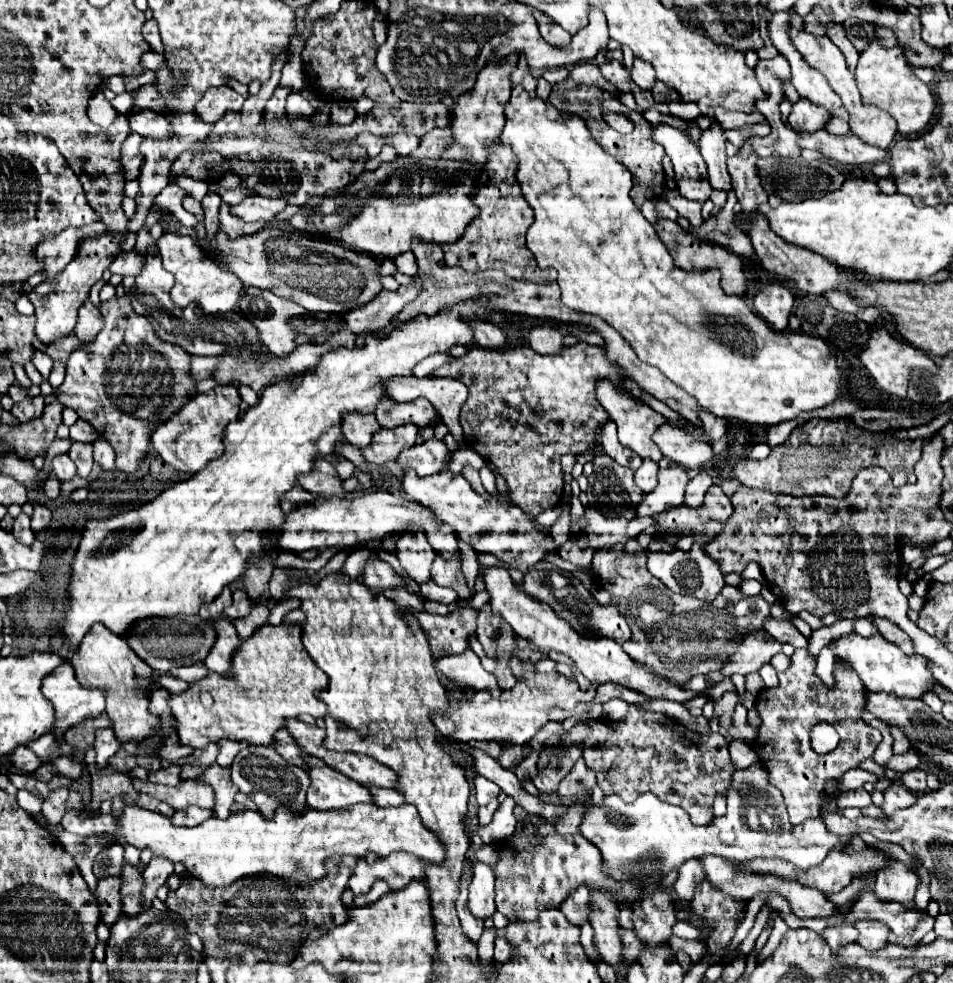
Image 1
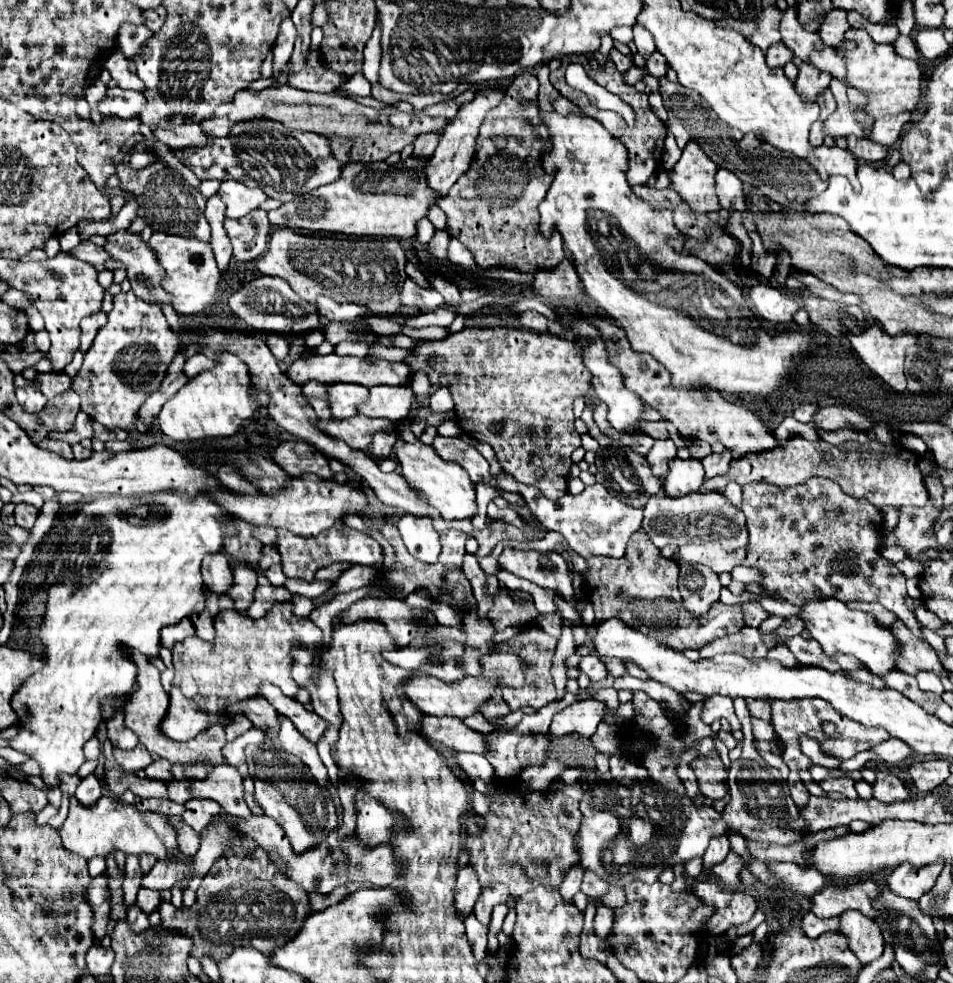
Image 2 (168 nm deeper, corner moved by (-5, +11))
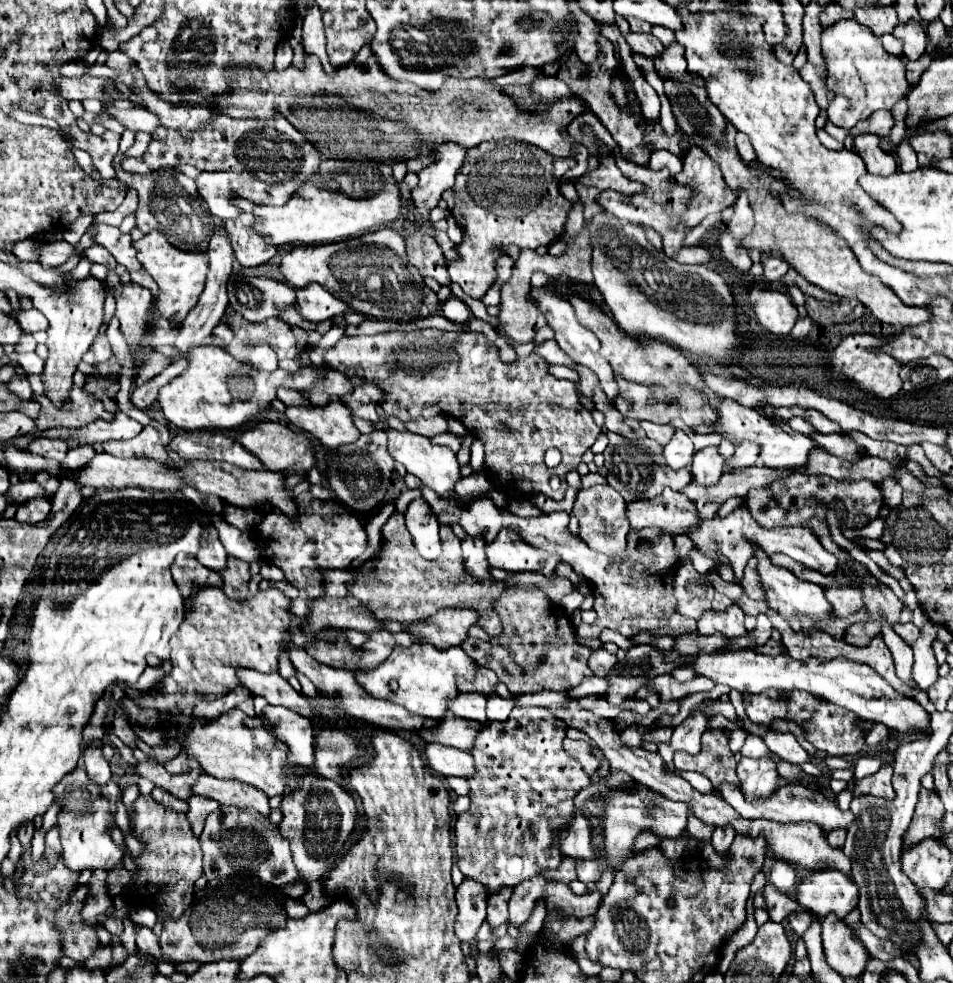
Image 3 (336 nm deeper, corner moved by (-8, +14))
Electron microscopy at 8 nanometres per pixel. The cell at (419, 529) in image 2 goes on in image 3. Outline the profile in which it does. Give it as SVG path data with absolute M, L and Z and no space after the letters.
M422 498L412 500L406 508L406 528L414 538L414 546L426 560L440 556L440 536L438 536L438 516L432 512L430 504Z

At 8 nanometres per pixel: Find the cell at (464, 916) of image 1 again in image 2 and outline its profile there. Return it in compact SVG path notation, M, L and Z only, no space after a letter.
M469 913L469 917L465 917L465 929L467 939L473 947L473 955L477 961L481 961L487 953L487 927L481 925L481 921L477 921L475 913Z

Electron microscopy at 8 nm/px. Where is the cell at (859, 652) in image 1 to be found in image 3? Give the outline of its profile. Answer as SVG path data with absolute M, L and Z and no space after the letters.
M756 550L754 556L758 558L758 566L756 566L756 572L758 572L758 578L760 578L760 586L766 594L766 602L770 608L778 610L778 614L786 620L792 620L796 616L808 616L808 618L818 618L818 620L824 620L826 618L826 612L830 610L830 604L824 596L824 588L816 586L816 584L810 584L810 582L802 582L798 580L790 570L784 570L782 566L776 566L770 562L770 556L762 550Z

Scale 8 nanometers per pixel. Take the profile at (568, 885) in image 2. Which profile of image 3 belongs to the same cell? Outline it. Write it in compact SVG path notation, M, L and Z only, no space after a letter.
M564 858L564 862L560 862L560 866L556 870L548 870L548 874L542 874L542 876L548 878L548 882L564 882L564 884L570 884L572 880L576 880L574 858Z

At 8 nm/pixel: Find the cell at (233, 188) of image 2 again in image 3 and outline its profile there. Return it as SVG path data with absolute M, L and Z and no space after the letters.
M200 172L196 178L196 190L206 200L210 212L222 222L236 218L240 210L232 204L236 192L230 188L230 180L222 172Z

